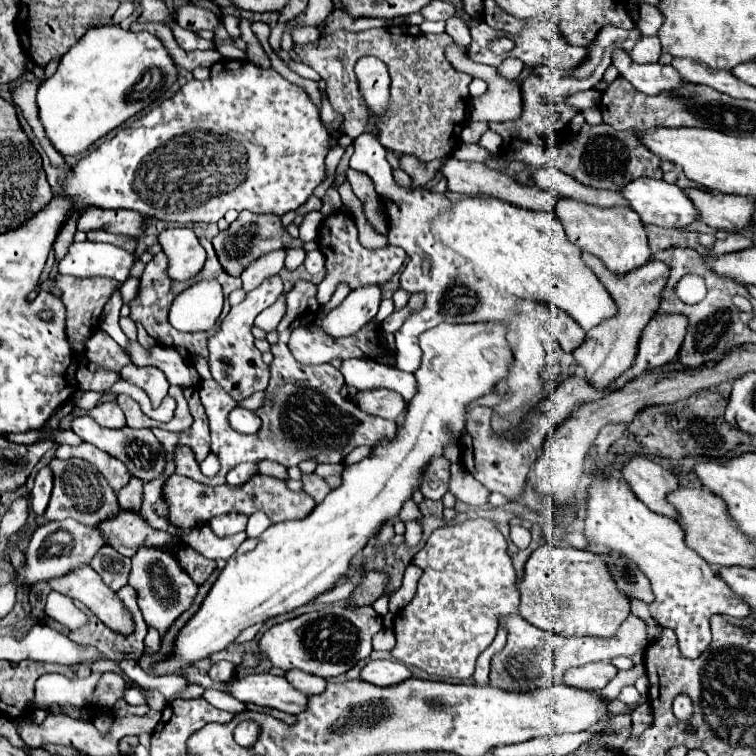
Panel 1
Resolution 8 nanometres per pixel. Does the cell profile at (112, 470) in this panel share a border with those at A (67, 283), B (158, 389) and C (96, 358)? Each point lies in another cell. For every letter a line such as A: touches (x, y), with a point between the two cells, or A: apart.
A: apart
B: apart
C: apart

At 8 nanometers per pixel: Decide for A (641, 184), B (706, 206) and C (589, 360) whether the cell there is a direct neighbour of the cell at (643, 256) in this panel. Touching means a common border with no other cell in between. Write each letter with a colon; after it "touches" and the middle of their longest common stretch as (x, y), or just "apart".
A: touches (636, 213)
B: apart
C: touches (608, 267)

